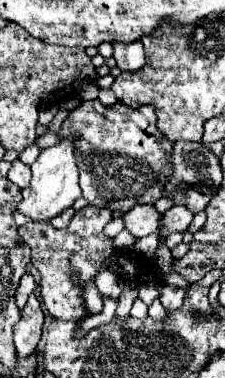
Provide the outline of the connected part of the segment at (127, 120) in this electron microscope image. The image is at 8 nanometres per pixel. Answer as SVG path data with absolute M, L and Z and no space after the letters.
M92 100L82 102L74 112L64 120L60 134L46 132L36 140L36 144L46 148L64 136L76 136L76 160L82 178L82 196L90 206L108 208L110 212L126 212L138 204L154 204L164 196L160 172L172 156L172 142L166 140L166 136L158 130L158 118L152 106L134 110L120 102L114 106L104 106L102 102Z

